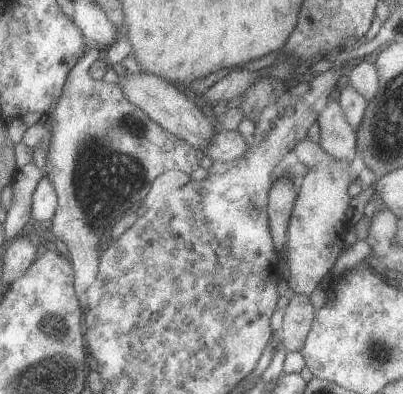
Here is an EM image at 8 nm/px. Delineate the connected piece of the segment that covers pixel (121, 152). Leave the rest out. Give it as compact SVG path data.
M88 42L88 51L70 73L65 93L52 112L55 118L55 137L53 149L48 156L47 174L55 182L59 192L59 207L54 220L54 235L68 244L70 255L78 272L78 296L84 308L90 308L88 290L100 274L102 254L100 248L108 240L112 229L128 214L136 204L142 204L154 188L154 182L170 171L194 174L200 166L203 154L194 144L175 135L155 121L146 111L134 104L119 83L99 81L94 78L92 67L105 57L102 46Z

